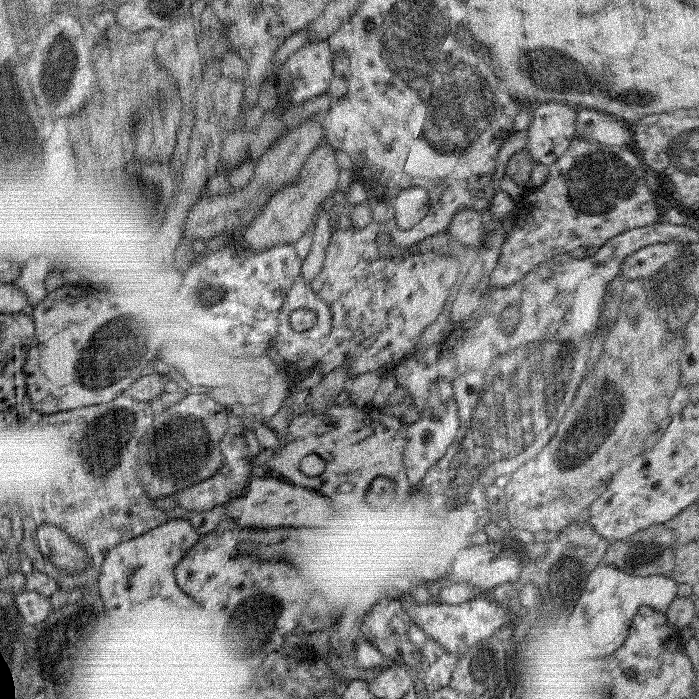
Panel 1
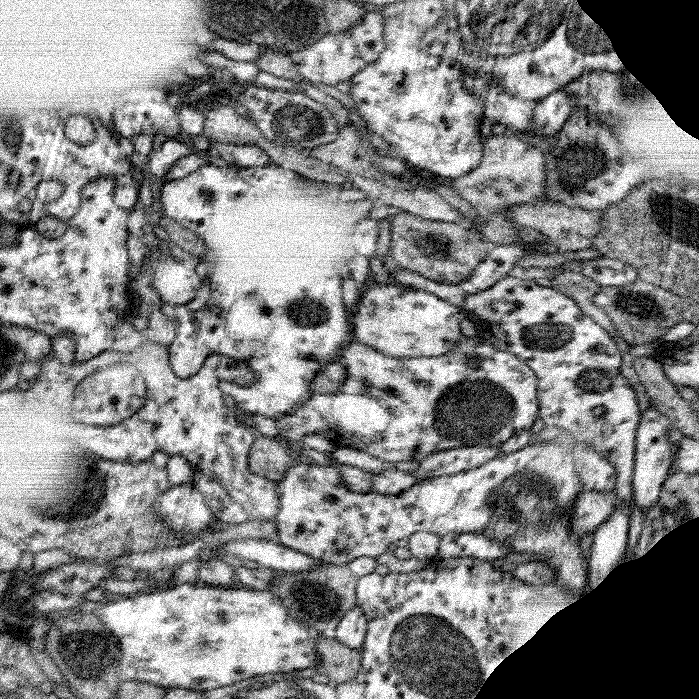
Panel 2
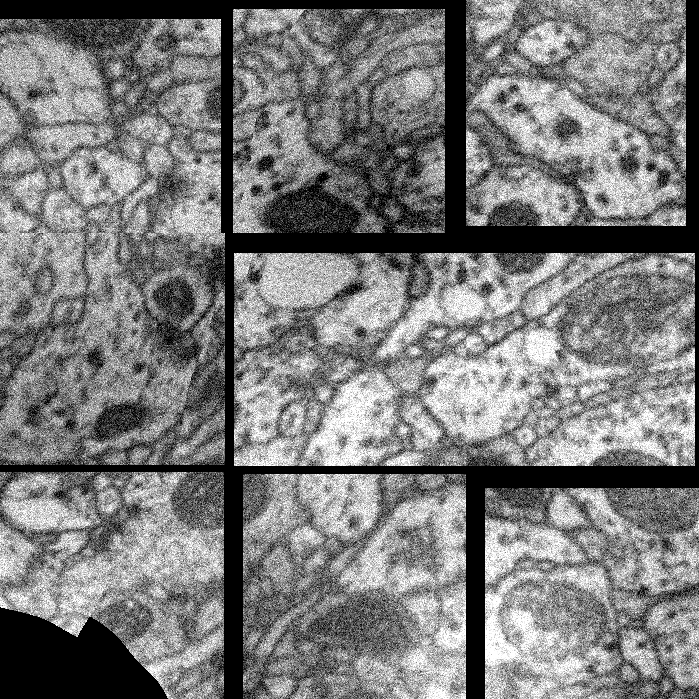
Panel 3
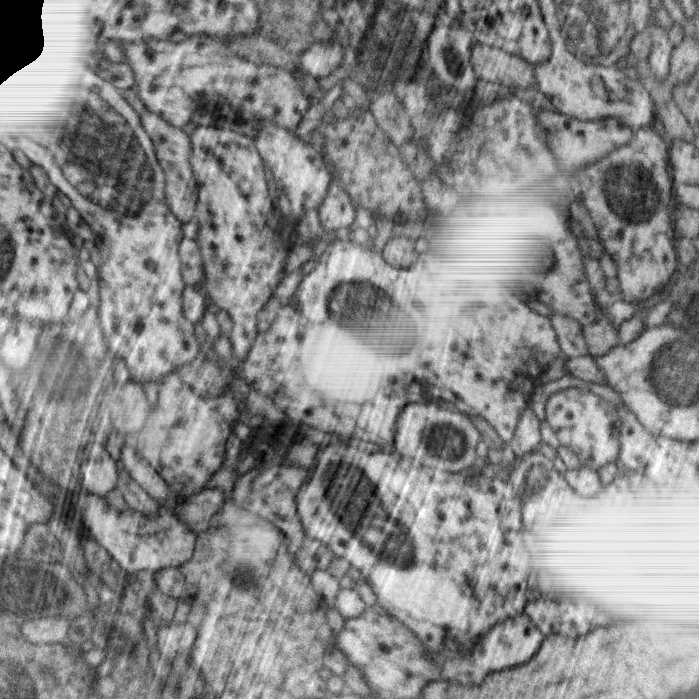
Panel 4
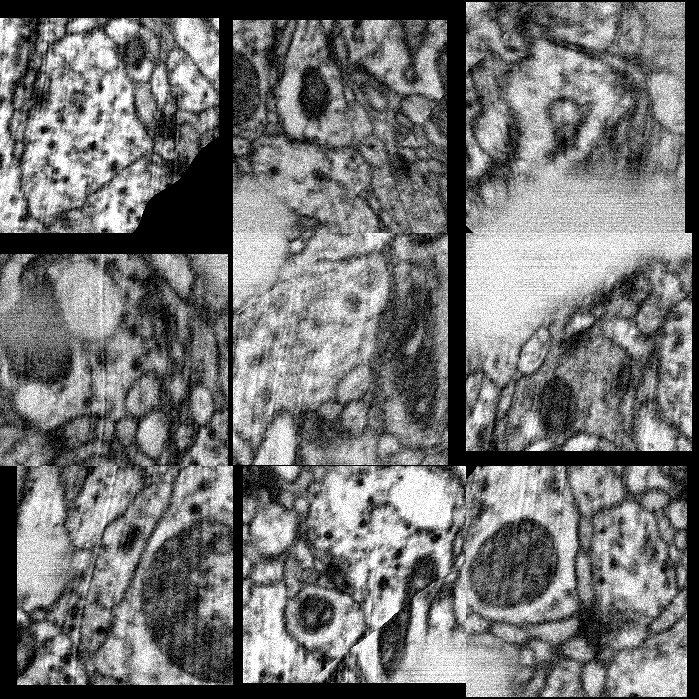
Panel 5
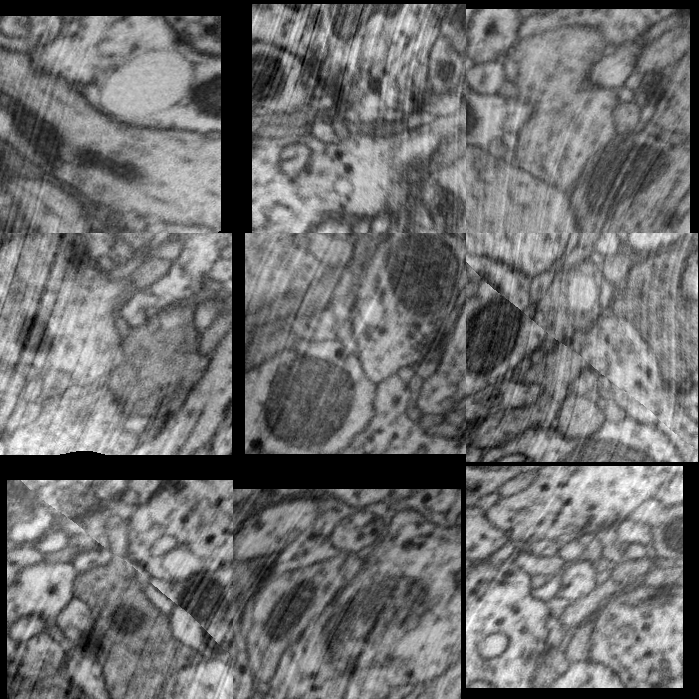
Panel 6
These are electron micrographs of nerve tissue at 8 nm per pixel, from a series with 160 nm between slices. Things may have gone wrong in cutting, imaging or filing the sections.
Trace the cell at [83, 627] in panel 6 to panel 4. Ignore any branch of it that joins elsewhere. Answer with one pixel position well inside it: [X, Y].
[128, 408]

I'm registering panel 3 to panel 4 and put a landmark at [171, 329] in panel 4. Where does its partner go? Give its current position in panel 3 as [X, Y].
[465, 372]

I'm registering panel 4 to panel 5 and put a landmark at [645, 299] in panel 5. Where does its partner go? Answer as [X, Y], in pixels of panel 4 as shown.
[53, 534]

